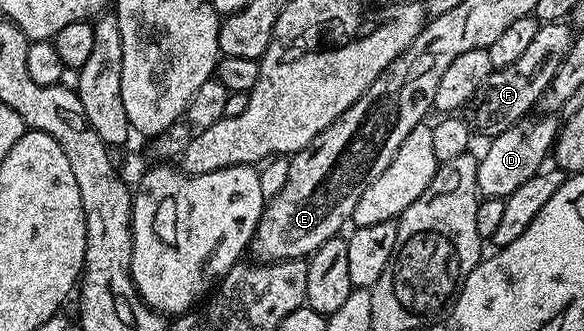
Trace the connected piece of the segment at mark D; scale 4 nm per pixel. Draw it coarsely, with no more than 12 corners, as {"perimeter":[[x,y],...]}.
{"perimeter":[[560,120],[514,124],[478,161],[483,197],[505,198],[543,171]]}

